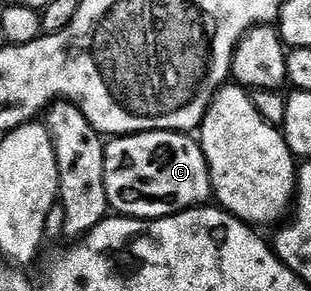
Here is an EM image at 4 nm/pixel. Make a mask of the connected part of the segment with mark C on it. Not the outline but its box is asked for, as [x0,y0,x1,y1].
[103,132,212,220]

